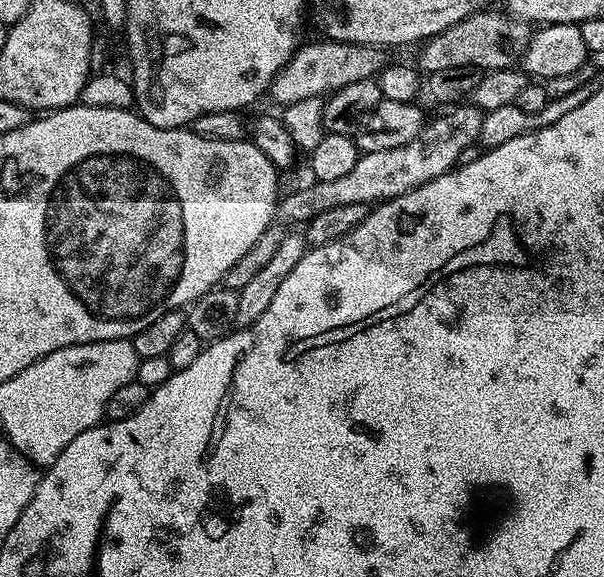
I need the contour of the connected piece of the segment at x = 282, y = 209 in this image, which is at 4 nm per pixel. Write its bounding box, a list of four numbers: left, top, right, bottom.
[276,104,484,224]

